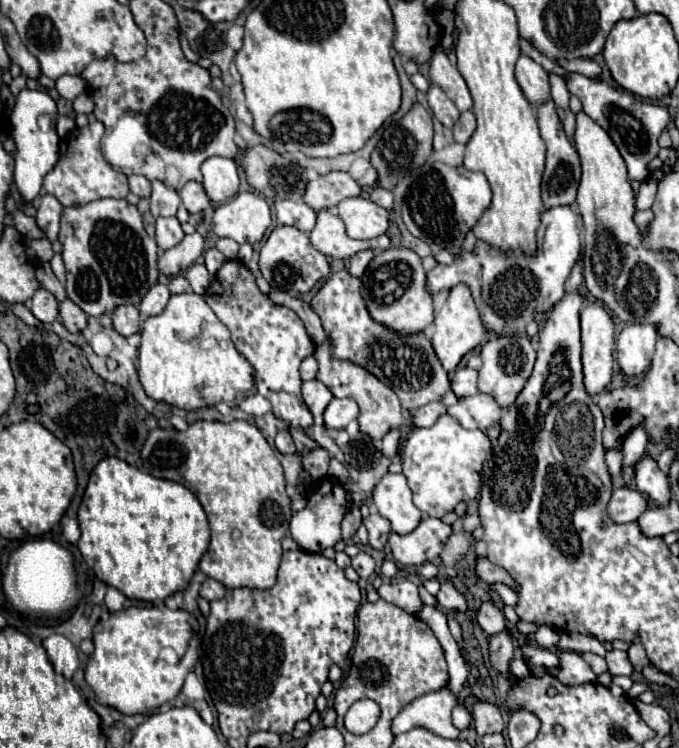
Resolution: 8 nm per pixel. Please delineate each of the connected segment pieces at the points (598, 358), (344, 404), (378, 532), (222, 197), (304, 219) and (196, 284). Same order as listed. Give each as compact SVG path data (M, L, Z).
M586 304L580 312L584 386L590 396L606 390L614 368L614 324L600 304Z
M334 398L326 412L324 412L324 424L326 428L346 428L350 420L354 420L358 416L358 404L352 398Z
M376 510L370 512L370 516L364 520L364 526L368 528L368 536L370 536L370 546L376 550L382 550L384 544L388 542L388 534L390 534L390 524L386 518L382 518Z
M212 156L202 164L202 174L204 174L202 184L212 202L226 202L232 196L236 196L240 176L234 160Z
M280 200L276 202L278 224L300 228L300 232L312 232L316 226L316 212L304 204L304 200Z
M196 262L196 264L192 264L192 266L186 270L186 280L190 282L192 290L202 296L202 294L208 290L208 286L210 286L212 276L210 276L210 272L206 270L206 266L204 266L202 262Z

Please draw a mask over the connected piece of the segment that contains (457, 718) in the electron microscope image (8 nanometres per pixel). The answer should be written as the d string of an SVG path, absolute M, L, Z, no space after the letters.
M458 700L458 706L452 710L452 724L454 724L458 730L466 730L466 728L470 726L470 722L472 722L470 712L466 710L464 702Z

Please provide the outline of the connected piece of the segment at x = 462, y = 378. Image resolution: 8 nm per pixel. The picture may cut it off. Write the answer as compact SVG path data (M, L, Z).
M460 368L456 370L454 378L452 378L452 390L458 398L464 398L464 396L474 396L478 392L478 372L474 368Z

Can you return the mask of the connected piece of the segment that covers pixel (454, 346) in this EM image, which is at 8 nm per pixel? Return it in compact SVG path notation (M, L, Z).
M458 284L450 290L450 296L446 300L446 304L442 306L442 310L436 314L434 318L434 336L432 336L432 346L434 352L438 356L438 360L442 362L446 372L454 372L456 366L460 364L462 356L468 354L470 350L474 350L478 344L482 344L486 336L486 330L482 326L480 314L472 302L470 290L466 284Z

